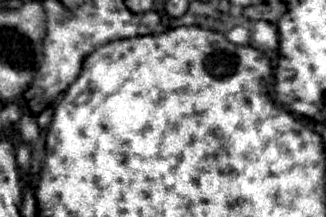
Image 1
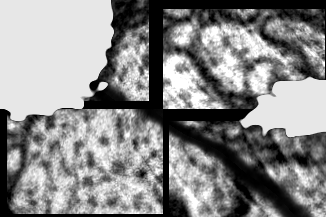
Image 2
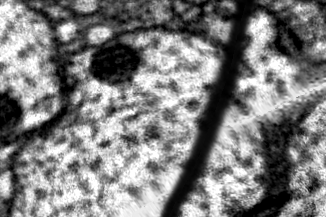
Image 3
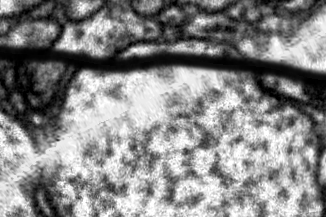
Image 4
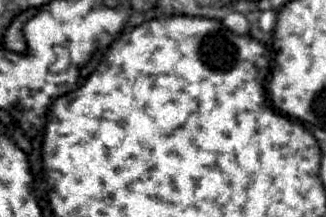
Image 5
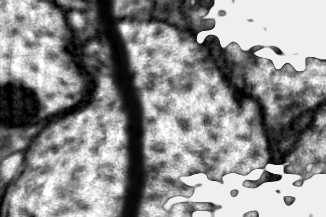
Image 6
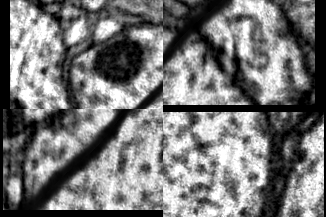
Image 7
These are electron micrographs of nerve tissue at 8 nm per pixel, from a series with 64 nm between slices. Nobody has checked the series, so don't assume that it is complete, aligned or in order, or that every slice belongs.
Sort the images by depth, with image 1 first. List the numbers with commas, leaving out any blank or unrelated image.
1, 4, 2, 7, 3, 5, 6

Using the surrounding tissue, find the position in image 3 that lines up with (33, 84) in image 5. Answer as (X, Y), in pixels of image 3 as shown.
(262, 83)

